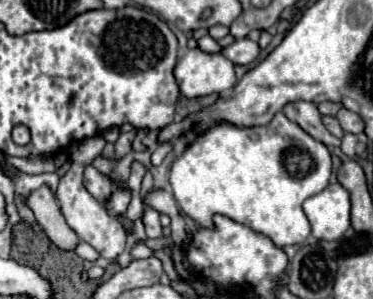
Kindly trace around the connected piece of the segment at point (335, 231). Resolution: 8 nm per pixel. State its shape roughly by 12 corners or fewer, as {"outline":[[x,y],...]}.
{"outline":[[339,183],[303,203],[315,239],[349,229],[351,201]]}

